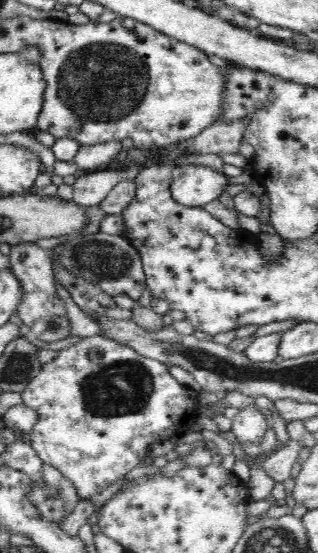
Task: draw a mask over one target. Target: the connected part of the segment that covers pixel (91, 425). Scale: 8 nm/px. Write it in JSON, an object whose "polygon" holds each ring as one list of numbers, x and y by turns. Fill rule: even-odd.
{"polygon":[[102,334,84,337,79,343,61,349,52,361,42,365,40,373,35,375,34,379,30,380,28,387,22,391,21,397,23,398,24,404,38,412,38,421,29,434,30,444,32,444,32,447,36,450,38,457,40,457,43,463,48,463,48,465,56,467,58,471,63,473,64,477,68,477,77,489,77,494,80,498,89,500,94,497,94,495,102,493,106,487,110,487,114,481,124,478,129,471,132,471,140,461,143,461,150,445,162,440,165,442,170,437,180,437,180,435,184,435,185,431,191,431,192,425,196,422,197,417,201,413,198,400,199,393,196,392,196,390,192,390,180,384,170,372,168,372,165,363,148,356,143,356,135,349,116,340,106,338,106,336]]}

